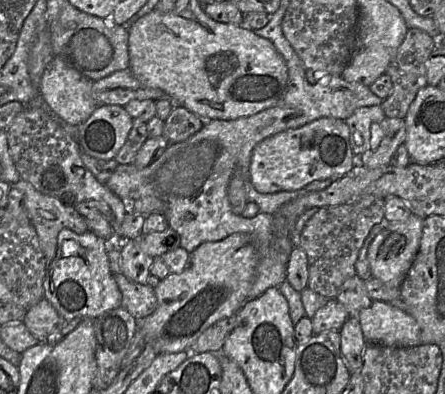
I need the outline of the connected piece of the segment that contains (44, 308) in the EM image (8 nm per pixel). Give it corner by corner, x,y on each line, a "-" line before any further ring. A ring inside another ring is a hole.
43,298
27,309
23,322
39,343
43,343
54,327
59,326
60,315
49,301

